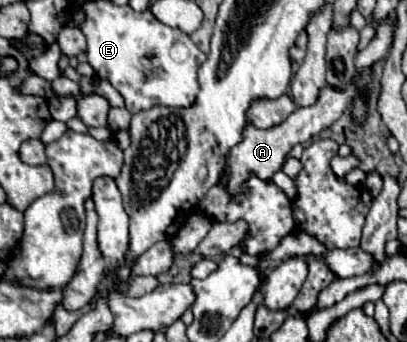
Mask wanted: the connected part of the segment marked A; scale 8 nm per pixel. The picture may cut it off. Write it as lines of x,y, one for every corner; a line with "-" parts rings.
348,85
344,93
338,93
332,87
324,87
318,95
318,101
312,107
298,107
284,123
280,123
280,125
276,125
268,131
258,129
254,125
248,125
246,131
244,131
244,139
228,153
228,173
230,173
230,177
228,177
228,183
226,183
226,191
232,197
244,193
244,183
250,177
272,181
274,173
282,171
282,165
290,155
290,149
298,143
312,141
316,135
320,135
320,131
328,129
336,119
340,119
340,115
348,109
354,93
356,93
354,85

